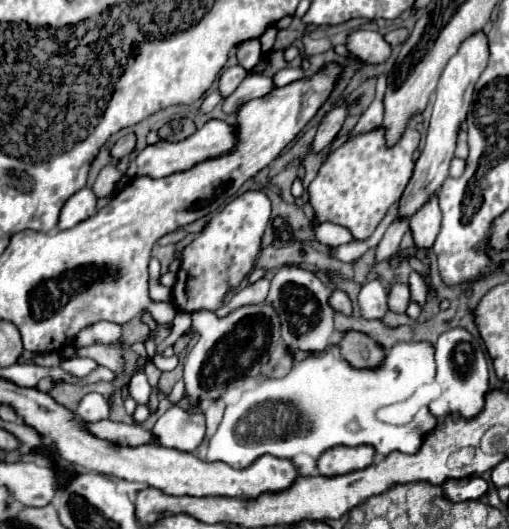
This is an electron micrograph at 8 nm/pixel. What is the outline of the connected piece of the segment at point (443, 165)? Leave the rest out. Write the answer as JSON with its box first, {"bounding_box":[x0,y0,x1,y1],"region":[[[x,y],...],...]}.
{"bounding_box":[399,30,489,218],"region":[[[483,30],[469,34],[455,56],[451,56],[451,60],[447,62],[437,90],[435,90],[435,104],[433,104],[433,116],[431,116],[431,124],[429,124],[429,132],[427,132],[427,140],[425,140],[425,148],[415,164],[413,176],[401,196],[401,206],[399,206],[399,216],[409,218],[417,212],[417,208],[421,208],[435,192],[439,192],[445,176],[449,174],[449,162],[453,160],[453,150],[455,150],[455,140],[457,140],[457,132],[461,122],[467,116],[469,104],[473,100],[473,88],[475,82],[479,78],[479,74],[485,70],[489,62],[489,42],[487,42],[487,34]]]}

